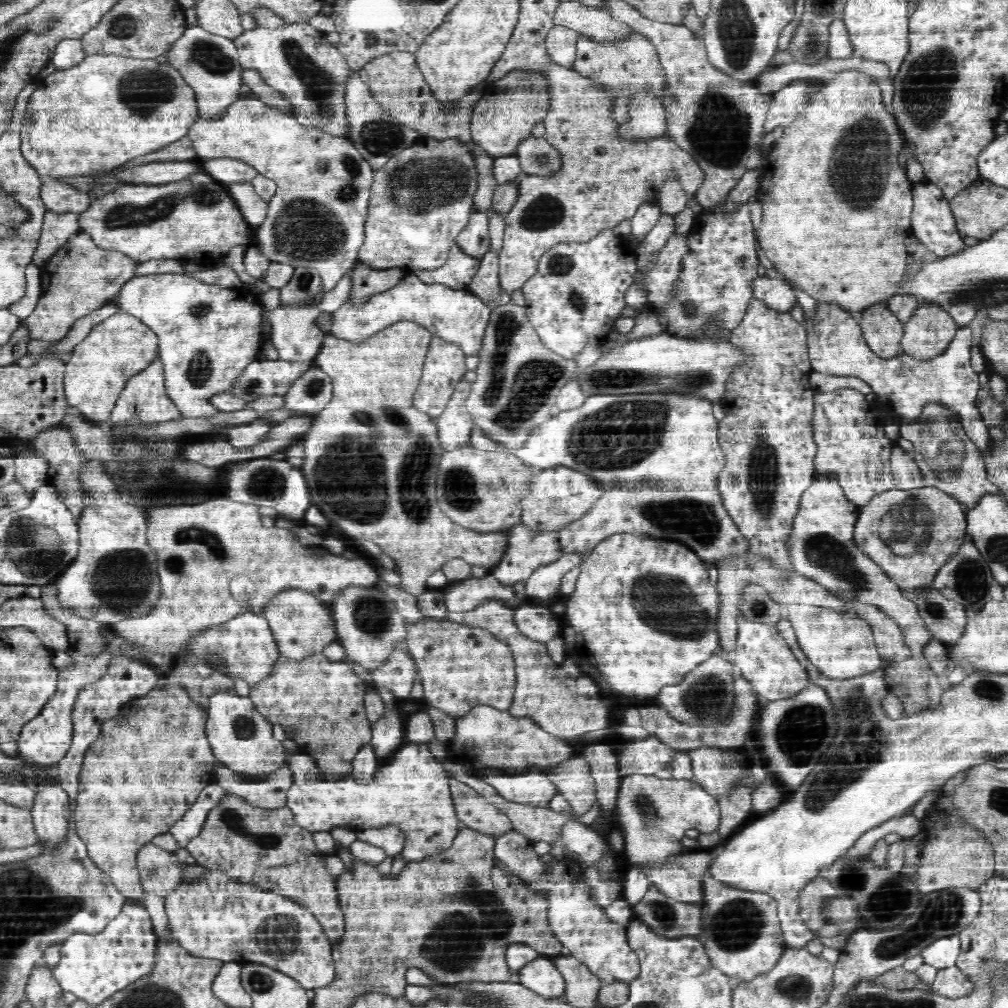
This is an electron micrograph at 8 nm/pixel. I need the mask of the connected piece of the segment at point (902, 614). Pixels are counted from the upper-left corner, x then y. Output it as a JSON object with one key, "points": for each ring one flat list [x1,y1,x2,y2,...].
{"points":[[818,475,801,496,785,546,793,570,815,580,846,604,855,601,886,613,903,630,912,656,920,656,924,646,933,638,911,597,906,596,883,567,872,561,855,542,855,524,860,510,860,505,846,498,838,481]]}

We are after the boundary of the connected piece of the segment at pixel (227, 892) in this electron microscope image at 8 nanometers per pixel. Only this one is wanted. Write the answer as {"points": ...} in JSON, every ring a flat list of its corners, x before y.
{"points":[[206,869,207,873,198,880,178,885,164,901,171,936,190,955,218,959,224,963,265,964,291,976,306,990,330,986,336,980,331,941,308,909,286,894,238,882,218,869]]}

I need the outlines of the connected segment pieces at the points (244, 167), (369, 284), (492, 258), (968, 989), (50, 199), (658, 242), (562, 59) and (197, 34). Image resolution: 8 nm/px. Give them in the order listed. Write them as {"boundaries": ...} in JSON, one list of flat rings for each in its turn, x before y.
{"boundaries":[[[233,158,199,159,202,170,220,182,251,182,258,171,243,160]],[[358,263,354,266,349,298,353,303,363,303,369,295,383,293,396,286,406,274,399,269,375,270]],[[489,250,484,254,479,270,467,289,490,307,491,303,497,302,499,294,502,292,499,274,499,254]],[[954,965,937,972,934,982,931,984,931,991,941,997,952,999,962,998,974,992,975,984,966,978,964,973]],[[45,179,46,184,40,186,40,197,46,211,55,214,82,214,90,207,92,199,80,190,69,188,68,185,58,184,56,180]],[[662,214,662,216,658,217,658,222,652,228,652,232,644,237,644,240,641,240,640,244,636,246,636,259,638,260,640,271,636,275,636,279,642,277,641,272,644,272,650,266,650,260,654,258,653,252,659,251,674,231,675,221,673,216]],[[554,25,547,34,545,47,549,57,556,64,572,70,576,55,576,41,580,34,560,25]],[[199,22,197,26,188,25,183,36,161,60,176,67,183,75,184,81,195,90,199,115,204,120,218,120,226,112,226,108,240,98,243,68,233,40,209,33]]]}

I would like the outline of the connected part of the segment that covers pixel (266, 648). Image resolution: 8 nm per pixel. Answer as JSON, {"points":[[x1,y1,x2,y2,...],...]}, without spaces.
{"points":[[261,612,240,614,239,617,232,618,226,624,219,625,218,628,220,630,216,630,216,628,206,630,200,638,196,638,196,642,194,640,190,642,192,646,188,644,173,659,178,656,192,655,204,662,206,656,218,655,219,666,216,670,227,675,232,680,243,679,250,687,270,674,272,667,281,654,267,618,264,618]]}

